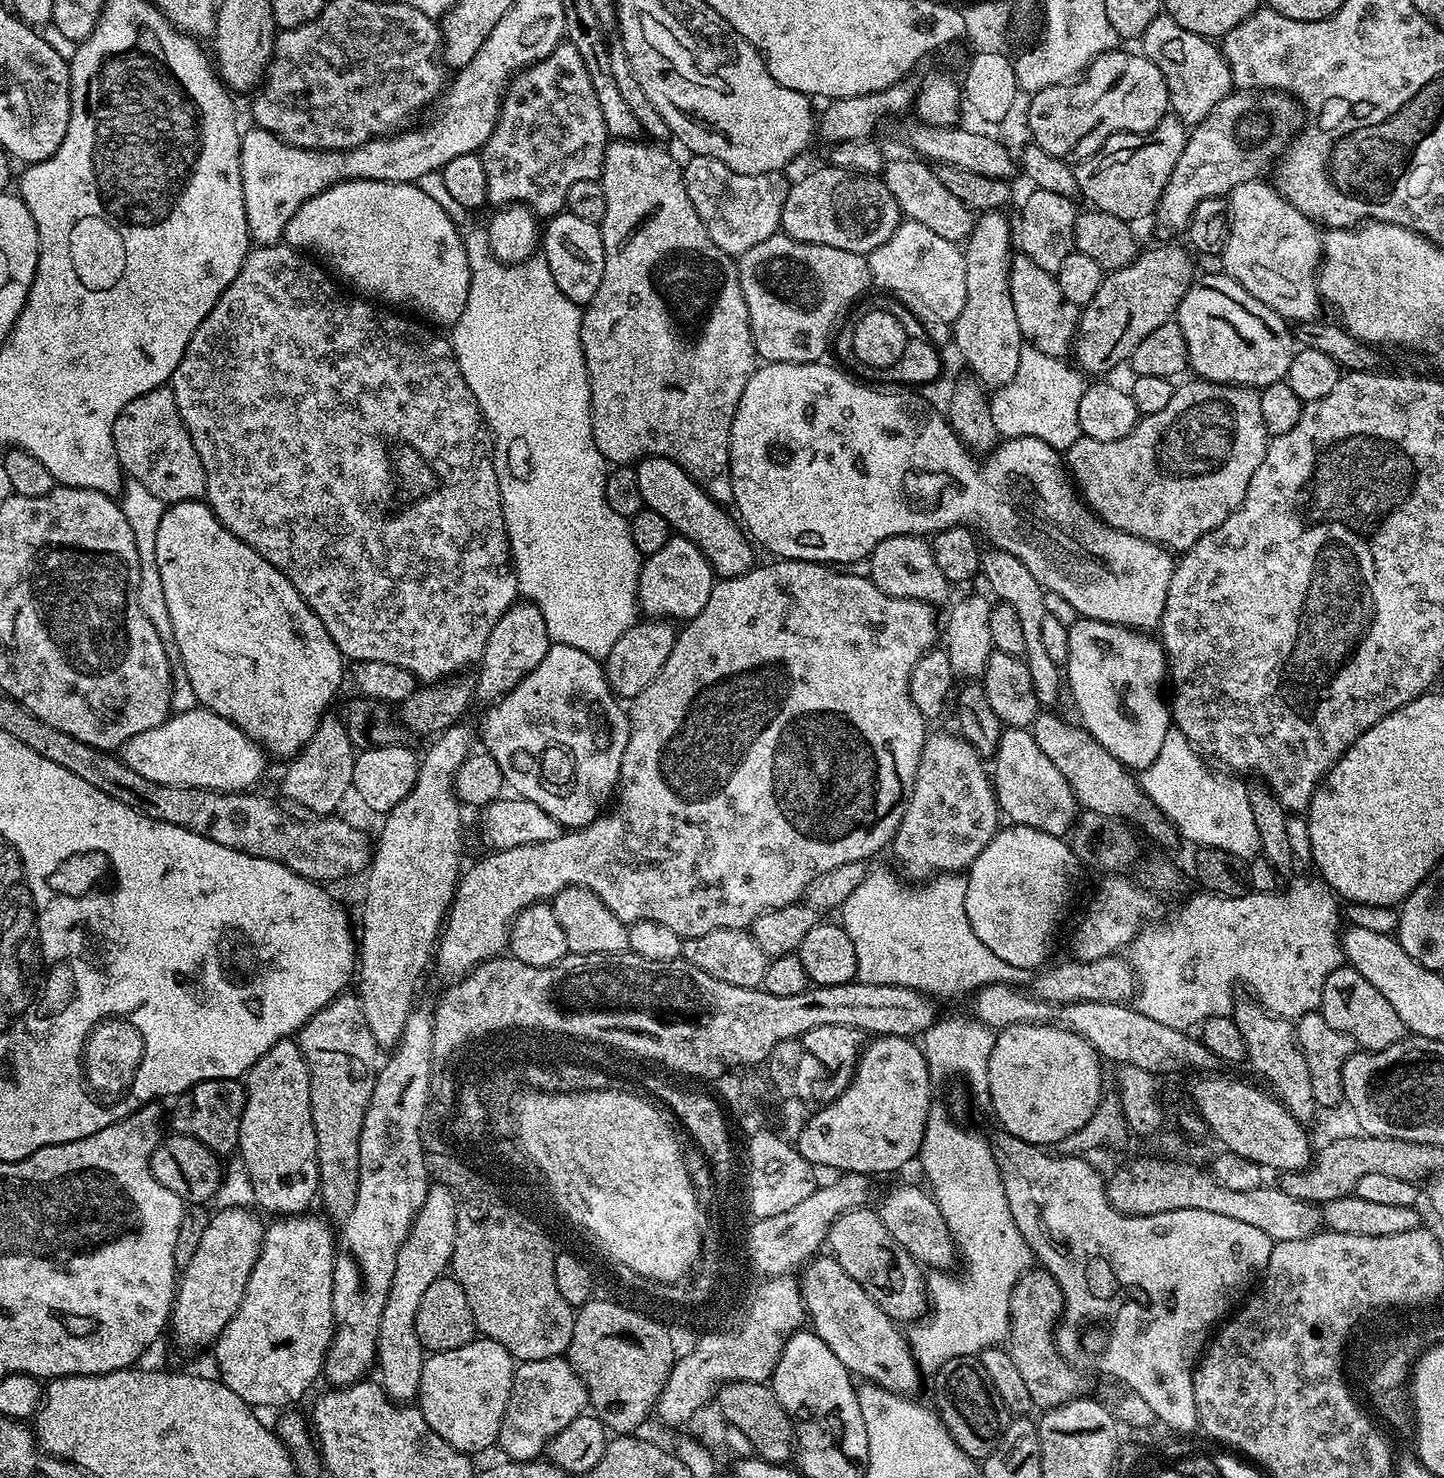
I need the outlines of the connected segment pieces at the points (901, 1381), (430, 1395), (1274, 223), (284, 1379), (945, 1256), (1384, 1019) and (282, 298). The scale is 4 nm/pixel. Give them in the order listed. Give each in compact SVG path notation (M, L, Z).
M820 1254L807 1261L803 1265L798 1276L800 1282L800 1299L804 1301L807 1319L810 1321L811 1331L830 1348L831 1353L838 1358L842 1365L853 1377L864 1382L877 1384L879 1388L885 1388L891 1392L897 1392L900 1396L908 1396L920 1384L922 1369L916 1362L916 1356L907 1339L899 1332L897 1321L891 1320L887 1314L877 1306L874 1298L842 1270L842 1266L831 1254Z
M487 1338L471 1340L466 1346L458 1346L454 1350L431 1353L422 1366L422 1382L418 1407L420 1413L430 1422L430 1430L438 1434L450 1446L465 1454L484 1452L495 1445L500 1438L502 1418L506 1414L506 1406L510 1402L512 1389L512 1373L514 1361L512 1355L498 1342Z
M1263 179L1242 182L1226 197L1228 217L1232 221L1222 253L1222 271L1285 320L1317 319L1322 309L1318 283L1322 259L1321 229L1309 216L1302 214L1302 210L1290 206L1276 187L1264 183Z
M301 1214L299 1216L285 1216L283 1218L273 1219L271 1223L264 1229L264 1245L260 1251L258 1262L254 1266L254 1270L250 1274L250 1282L246 1282L246 1290L242 1302L238 1306L238 1310L234 1314L234 1318L230 1318L230 1322L222 1330L222 1334L216 1339L214 1351L216 1351L216 1368L218 1371L218 1379L226 1386L230 1386L230 1390L234 1390L234 1394L238 1394L238 1398L242 1398L247 1404L260 1408L276 1408L283 1409L285 1406L292 1406L295 1400L300 1400L308 1392L308 1387L317 1379L321 1379L324 1371L324 1359L328 1353L328 1348L332 1345L332 1329L335 1328L334 1314L332 1313L332 1283L334 1282L334 1266L336 1265L336 1249L338 1240L328 1229L329 1221L323 1215L312 1216L313 1214Z
M896 1184L884 1197L880 1200L878 1211L880 1213L880 1221L882 1226L886 1226L886 1230L890 1230L894 1242L898 1242L898 1246L902 1246L902 1250L906 1250L912 1255L917 1264L927 1266L932 1270L948 1270L953 1267L952 1263L957 1263L958 1253L956 1251L956 1241L952 1238L952 1232L948 1229L948 1223L942 1218L942 1210L938 1210L936 1199L932 1197L931 1191L919 1188L916 1184Z
M1351 966L1336 968L1326 978L1322 986L1322 998L1320 999L1319 1012L1334 1026L1334 1030L1342 1030L1356 1043L1357 1049L1366 1052L1377 1052L1386 1050L1386 1046L1394 1046L1394 1042L1403 1040L1406 1029L1402 1018L1398 1018L1398 1010L1358 974Z
M277 242L267 246L253 247L244 259L242 270L238 270L238 278L234 278L234 282L230 282L230 286L226 286L226 290L218 298L214 310L210 310L210 314L206 314L202 326L198 326L198 330L194 330L194 334L182 354L182 362L178 362L178 370L174 370L170 387L178 402L182 422L194 442L194 450L198 450L198 458L202 462L204 471L204 496L208 507L216 515L217 522L226 530L230 530L230 534L234 534L239 540L246 542L246 546L250 546L258 554L262 554L262 558L266 558L266 562L270 562L270 566L277 568L294 586L294 590L298 590L298 594L302 594L302 598L308 603L310 610L314 610L314 614L320 619L322 626L326 626L330 638L334 638L341 657L352 662L357 660L390 662L390 666L402 666L402 670L410 670L410 674L414 674L417 681L443 682L448 677L455 676L461 670L467 669L464 668L467 664L475 665L479 661L486 646L486 638L490 638L490 630L494 630L494 622L498 622L498 618L502 618L505 610L511 604L517 603L518 600L516 574L510 563L508 531L504 525L500 483L492 457L492 433L488 431L488 423L484 420L482 410L478 406L470 386L466 386L466 378L462 378L462 370L456 361L452 341L447 335L439 336L436 333L439 331L433 330L427 323L416 318L409 318L404 314L397 314L392 310L385 310L367 299L349 294L339 286L341 287L319 263L313 262L305 253L288 247L287 243Z

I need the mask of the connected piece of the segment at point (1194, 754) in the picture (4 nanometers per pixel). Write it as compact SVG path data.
M1170 728L1166 738L1159 743L1157 754L1139 775L1140 786L1148 797L1162 810L1165 817L1175 825L1177 833L1192 842L1193 845L1205 848L1226 850L1235 857L1245 860L1253 859L1260 851L1260 838L1254 814L1249 802L1249 789L1237 777L1221 772L1210 774L1205 759L1180 731Z

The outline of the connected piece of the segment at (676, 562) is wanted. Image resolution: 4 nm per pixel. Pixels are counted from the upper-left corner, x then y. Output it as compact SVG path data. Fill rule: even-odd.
M673 535L658 554L647 557L641 563L636 595L639 611L648 618L687 622L700 613L702 606L706 606L713 583L712 564L704 557L700 547L682 535Z

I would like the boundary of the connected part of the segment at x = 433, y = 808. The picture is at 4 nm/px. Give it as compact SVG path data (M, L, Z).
M461 722L455 724L454 727L448 728L445 732L440 733L431 741L432 744L428 748L428 753L422 756L420 760L420 769L416 775L414 786L410 790L410 794L406 794L406 798L402 798L402 802L398 802L398 806L394 806L383 817L382 823L379 825L378 833L380 837L375 837L374 851L372 854L372 862L366 869L366 877L368 881L364 884L364 917L361 918L360 924L364 929L358 932L358 984L360 980L360 992L358 991L358 999L360 1008L363 1010L366 1022L370 1026L370 1034L374 1034L374 1042L382 1050L391 1050L395 1048L396 1043L402 1038L402 1030L406 1030L406 1022L408 1016L414 1010L412 1004L412 991L416 988L416 983L420 980L420 975L424 972L424 967L429 967L430 961L434 956L434 949L438 943L438 937L442 931L442 925L445 923L448 910L452 907L452 897L456 895L456 886L462 875L462 867L460 868L460 851L464 848L464 836L460 833L460 811L462 805L456 799L456 772L462 766L462 762L473 751L472 736L474 740L474 732L467 728L467 723Z

